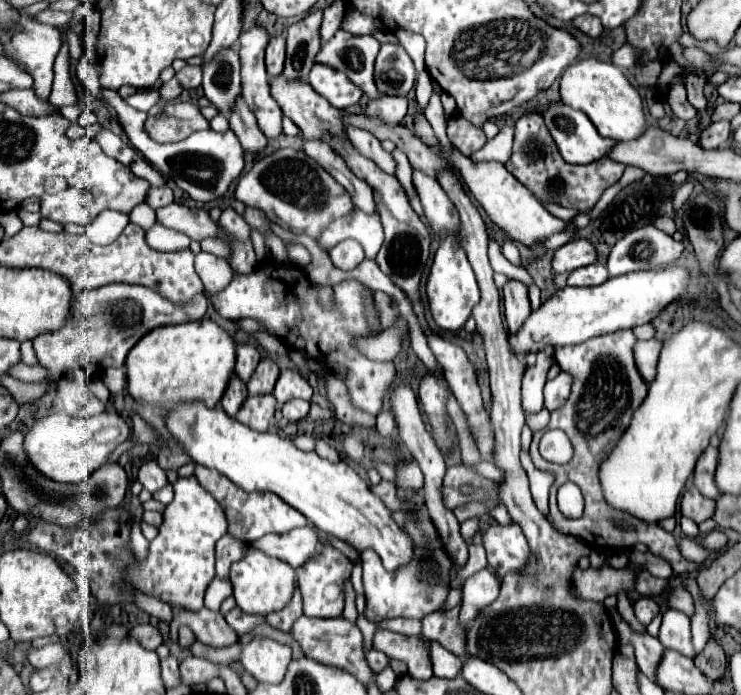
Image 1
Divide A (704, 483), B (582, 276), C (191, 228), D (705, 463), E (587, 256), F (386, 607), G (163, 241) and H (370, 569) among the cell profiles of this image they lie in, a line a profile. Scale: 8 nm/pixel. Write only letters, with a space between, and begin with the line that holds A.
A D
B
C
E
F H
G

